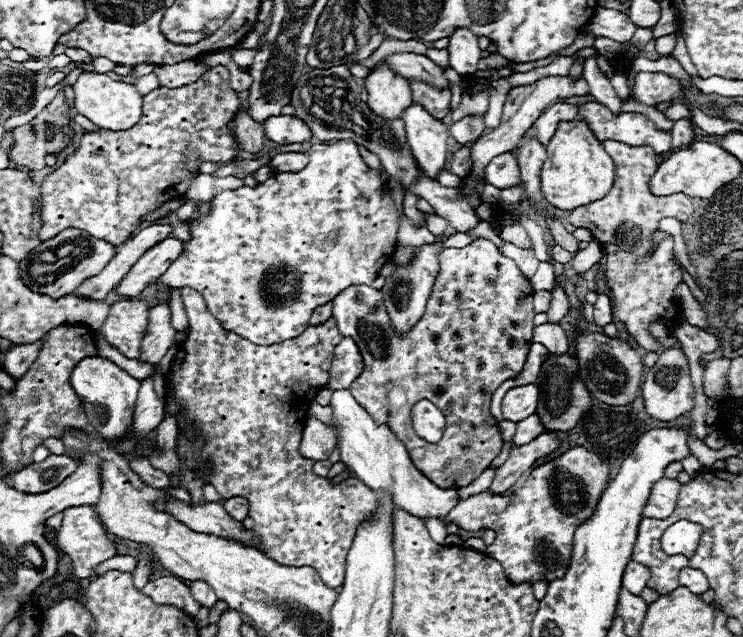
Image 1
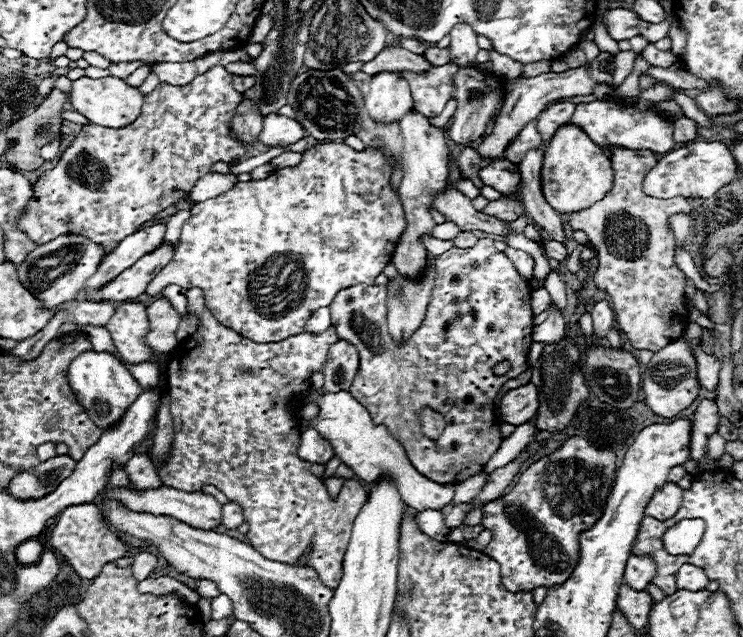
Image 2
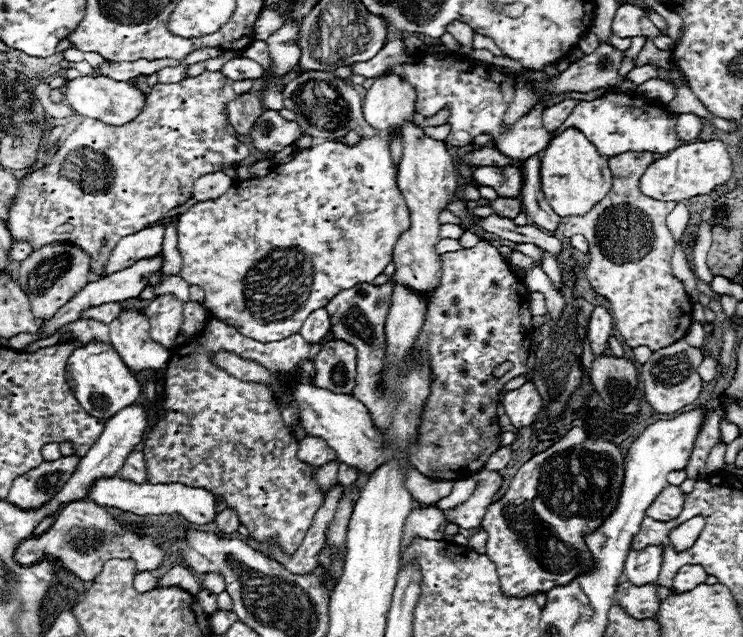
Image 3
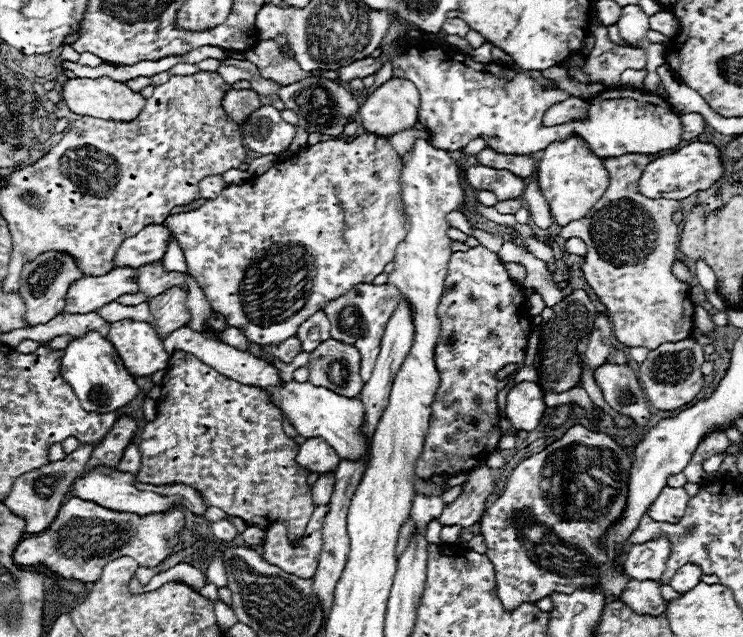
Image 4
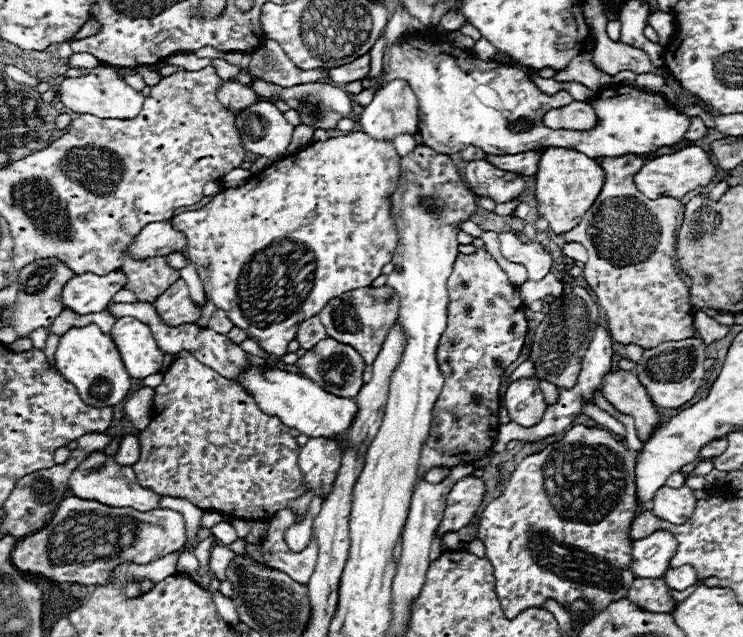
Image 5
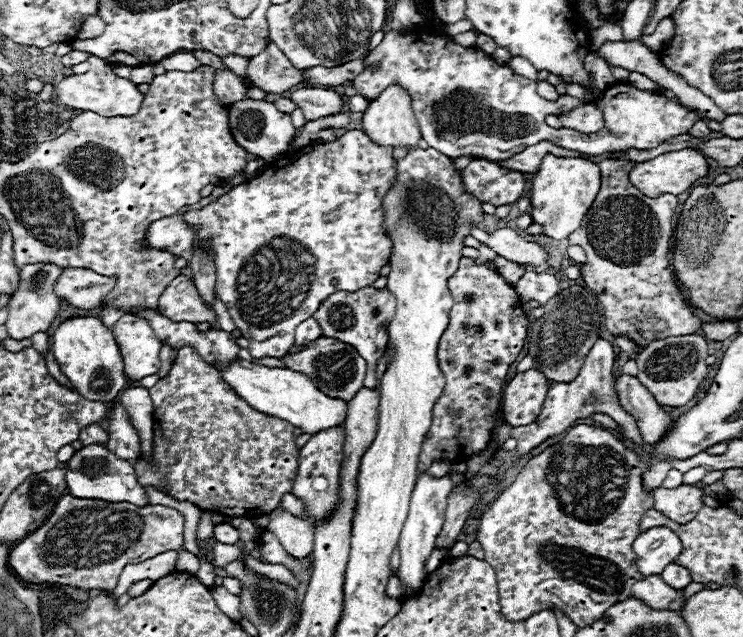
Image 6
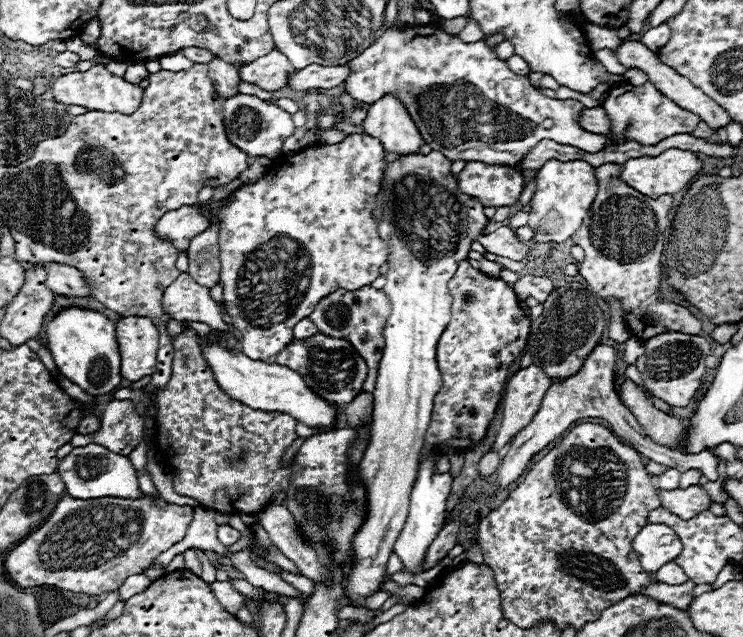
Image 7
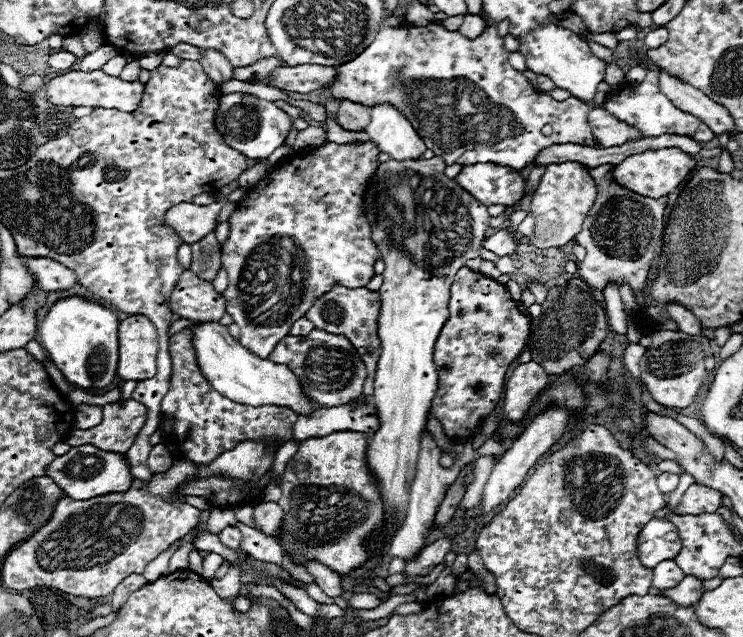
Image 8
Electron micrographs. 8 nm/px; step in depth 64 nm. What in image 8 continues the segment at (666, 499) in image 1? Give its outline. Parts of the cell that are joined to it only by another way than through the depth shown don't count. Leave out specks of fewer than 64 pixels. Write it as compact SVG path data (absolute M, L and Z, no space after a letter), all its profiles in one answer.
M692 484L680 504L676 506L676 512L686 516L686 514L702 514L702 512L714 512L716 508L720 508L720 492L700 486L700 484Z

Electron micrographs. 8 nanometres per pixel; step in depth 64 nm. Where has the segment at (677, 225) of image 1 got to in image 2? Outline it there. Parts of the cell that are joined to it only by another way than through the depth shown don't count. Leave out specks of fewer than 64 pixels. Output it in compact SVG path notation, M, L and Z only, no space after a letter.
M677 247L675 251L675 262L678 267L684 272L686 277L693 280L695 287L701 291L713 293L716 291L721 291L724 289L724 284L719 283L715 286L710 286L701 274L692 259L692 257L687 253L684 247Z

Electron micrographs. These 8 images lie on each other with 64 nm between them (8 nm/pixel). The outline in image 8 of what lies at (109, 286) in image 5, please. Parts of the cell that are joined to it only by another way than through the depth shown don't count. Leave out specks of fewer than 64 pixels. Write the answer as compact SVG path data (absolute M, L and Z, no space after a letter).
M26 258L26 266L30 274L34 274L40 280L40 288L46 292L68 290L78 282L76 274L70 268L50 258Z

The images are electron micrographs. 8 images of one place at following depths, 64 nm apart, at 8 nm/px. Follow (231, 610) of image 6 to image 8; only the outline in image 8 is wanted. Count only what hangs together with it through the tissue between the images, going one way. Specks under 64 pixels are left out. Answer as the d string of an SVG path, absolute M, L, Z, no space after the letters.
M240 552L242 558L240 562L234 562L230 564L230 570L228 574L222 578L222 580L212 580L212 588L216 590L216 594L220 594L220 598L228 600L228 602L234 602L234 598L240 594L240 584L242 584L242 572L240 572L240 564L248 558L246 552Z

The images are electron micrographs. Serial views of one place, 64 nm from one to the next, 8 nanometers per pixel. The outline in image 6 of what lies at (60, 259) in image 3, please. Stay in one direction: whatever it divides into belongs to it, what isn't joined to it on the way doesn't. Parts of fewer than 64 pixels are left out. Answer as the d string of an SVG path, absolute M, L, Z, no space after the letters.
M36 262L20 268L20 286L10 300L10 312L6 320L6 328L10 338L24 340L30 338L34 332L50 332L60 310L60 298L54 292L56 280L62 276L64 268L50 264L50 262Z

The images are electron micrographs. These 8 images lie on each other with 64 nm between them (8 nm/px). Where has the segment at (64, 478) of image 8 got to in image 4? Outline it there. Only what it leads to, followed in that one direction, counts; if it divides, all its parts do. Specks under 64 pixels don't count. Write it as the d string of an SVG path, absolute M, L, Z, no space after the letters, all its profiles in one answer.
M94 468L86 476L76 478L74 480L74 492L76 492L78 498L96 502L104 508L120 510L120 512L134 512L134 514L140 514L140 516L156 514L156 512L168 512L168 510L172 510L172 506L176 502L180 502L186 512L192 512L198 518L204 516L206 510L208 510L202 494L198 490L190 488L190 486L184 486L184 484L148 486L148 484L140 484L136 480L136 476L132 476L132 474L124 474L120 470L108 470L108 468Z

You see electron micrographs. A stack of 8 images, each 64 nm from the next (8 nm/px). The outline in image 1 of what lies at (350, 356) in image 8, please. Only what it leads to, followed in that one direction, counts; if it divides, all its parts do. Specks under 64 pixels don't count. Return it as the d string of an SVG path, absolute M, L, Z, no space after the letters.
M342 338L334 348L334 358L330 366L330 390L342 390L352 384L354 378L364 370L364 360L360 348L352 338Z

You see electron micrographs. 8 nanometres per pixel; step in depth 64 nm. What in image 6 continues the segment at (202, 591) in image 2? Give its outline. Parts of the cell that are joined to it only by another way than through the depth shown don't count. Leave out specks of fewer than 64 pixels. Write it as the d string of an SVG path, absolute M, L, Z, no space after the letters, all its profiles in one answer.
M216 542L212 554L214 554L214 558L212 558L214 568L222 570L222 568L226 568L228 562L232 562L232 560L236 560L240 556L240 550L234 544L220 544L220 542Z

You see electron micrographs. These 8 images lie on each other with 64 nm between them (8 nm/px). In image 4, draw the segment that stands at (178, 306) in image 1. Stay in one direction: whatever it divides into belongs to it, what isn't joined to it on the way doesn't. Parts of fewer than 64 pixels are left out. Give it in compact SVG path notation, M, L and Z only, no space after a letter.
M152 262L148 266L142 266L136 282L140 286L140 292L144 292L150 298L166 292L172 286L186 286L184 274L180 274L180 272L166 272L160 262Z

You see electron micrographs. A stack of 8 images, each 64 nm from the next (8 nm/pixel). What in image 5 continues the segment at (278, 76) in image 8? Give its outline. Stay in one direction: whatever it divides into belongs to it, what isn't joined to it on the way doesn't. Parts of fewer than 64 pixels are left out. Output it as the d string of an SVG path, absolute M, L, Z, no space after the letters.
M364 54L360 58L356 58L356 62L350 62L350 64L344 64L340 68L332 68L328 70L330 72L330 80L332 82L340 82L340 84L346 84L346 82L354 82L354 80L362 80L368 76L370 72L370 56Z

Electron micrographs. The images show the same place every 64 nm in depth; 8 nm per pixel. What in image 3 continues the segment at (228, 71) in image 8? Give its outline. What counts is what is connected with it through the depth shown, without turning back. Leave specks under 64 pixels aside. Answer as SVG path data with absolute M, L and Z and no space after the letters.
M240 94L234 102L228 104L228 118L230 118L230 124L232 128L240 134L240 136L248 136L250 130L254 128L256 120L260 118L262 114L262 102L252 96L252 94Z

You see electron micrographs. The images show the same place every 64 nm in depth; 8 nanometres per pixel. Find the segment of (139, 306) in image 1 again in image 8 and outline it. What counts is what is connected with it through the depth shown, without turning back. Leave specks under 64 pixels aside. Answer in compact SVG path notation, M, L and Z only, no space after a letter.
M128 316L118 324L118 376L122 380L148 380L156 374L158 332L146 316Z

